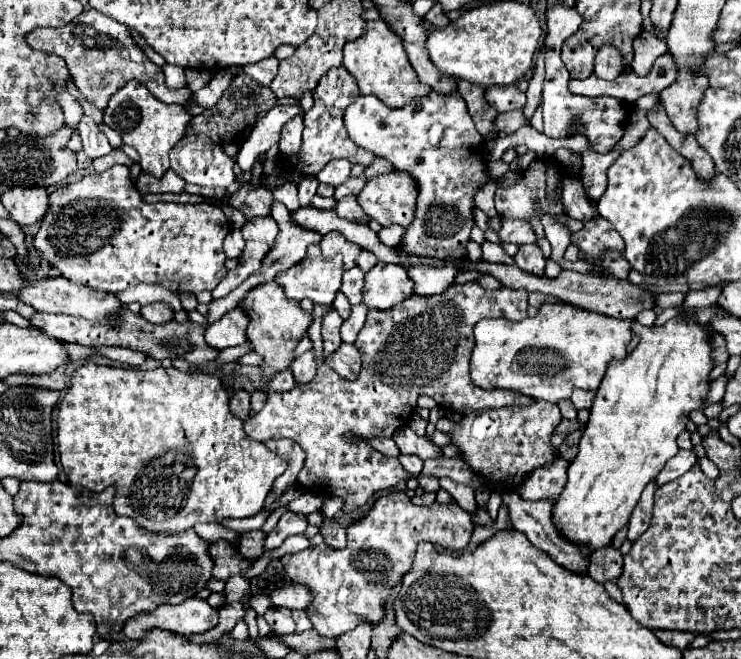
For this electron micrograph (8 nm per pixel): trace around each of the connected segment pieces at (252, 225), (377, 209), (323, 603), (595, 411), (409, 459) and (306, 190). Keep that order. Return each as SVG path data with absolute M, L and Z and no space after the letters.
M258 217L256 221L244 223L242 235L246 241L246 249L240 257L240 263L238 263L238 267L234 267L226 273L226 277L220 281L220 285L212 291L212 299L222 299L260 267L260 261L274 245L274 239L278 235L278 225L272 217Z
M400 171L372 177L358 193L358 205L382 227L408 227L416 213L416 183Z
M388 493L376 499L364 517L350 523L348 545L344 549L336 551L328 545L316 545L294 555L284 555L284 573L312 593L306 613L318 635L338 639L342 633L358 627L358 623L368 621L376 625L384 619L386 599L412 569L414 551L420 541L458 551L466 549L472 529L470 515L456 503L418 507L406 493Z
M674 317L674 319L670 319L668 323L664 323L662 327L640 329L640 327L636 325L636 329L632 329L632 331L640 337L640 343L638 343L638 347L636 347L624 361L612 361L612 365L608 367L608 373L604 375L604 381L602 381L600 389L596 391L594 405L592 405L592 409L590 409L590 421L588 421L588 425L586 425L586 429L584 429L584 435L582 435L582 439L580 439L578 455L576 455L574 463L570 463L570 467L568 467L568 481L566 481L566 485L564 485L564 489L562 489L562 493L560 493L560 497L556 499L554 509L552 509L552 523L554 523L556 531L558 531L558 535L564 537L564 539L568 539L568 541L574 543L574 545L584 545L584 547L588 547L590 553L594 553L596 549L608 547L608 545L612 543L614 535L628 523L628 519L630 519L630 515L632 515L632 511L634 511L634 507L636 507L636 503L638 503L638 499L640 499L644 487L662 471L664 463L666 463L670 457L674 457L674 455L678 453L676 437L678 437L680 431L686 429L686 423L690 421L690 419L688 419L688 413L690 413L692 409L702 409L702 403L704 403L704 399L706 399L706 395L708 395L708 385L710 385L708 375L710 375L710 371L712 371L712 367L714 367L714 365L712 365L712 357L710 357L712 347L708 345L708 339L706 339L706 337L708 337L708 329L706 329L704 325L700 325L698 321L694 321L694 319L686 321L686 319L682 319L682 317Z
M400 455L398 459L400 459L402 467L404 467L410 475L418 475L418 473L420 473L420 469L422 469L422 459L418 459L416 455Z
M305 176L298 183L298 193L300 193L300 205L310 205L310 199L314 197L314 185L311 187L311 176Z

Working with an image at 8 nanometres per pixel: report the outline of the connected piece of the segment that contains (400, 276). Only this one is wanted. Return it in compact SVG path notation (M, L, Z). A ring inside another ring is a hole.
M378 261L368 273L366 273L366 283L364 283L364 289L362 289L362 301L372 309L390 309L392 305L398 305L400 301L404 301L406 297L412 295L412 279L404 273L404 267L402 265L394 265L394 263L384 263L384 261Z

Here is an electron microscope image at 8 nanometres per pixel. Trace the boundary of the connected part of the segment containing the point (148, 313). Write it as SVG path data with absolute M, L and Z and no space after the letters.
M150 303L150 305L142 307L140 315L144 319L148 319L150 323L168 323L168 321L172 321L174 311L168 303Z

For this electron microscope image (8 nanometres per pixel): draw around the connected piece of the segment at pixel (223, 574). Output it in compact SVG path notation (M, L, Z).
M226 541L212 543L210 555L214 559L214 577L222 579L222 581L228 581L228 577L238 575L250 567L250 563L246 559L242 559L238 555L238 551Z

